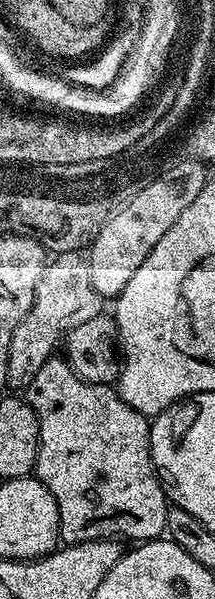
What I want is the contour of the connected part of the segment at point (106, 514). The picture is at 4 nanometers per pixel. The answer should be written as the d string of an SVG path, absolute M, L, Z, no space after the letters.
M52 356L45 364L41 365L40 372L36 372L36 376L32 376L29 386L25 387L24 397L36 412L36 420L38 421L36 477L39 482L44 484L44 488L48 488L48 492L52 492L52 500L56 500L59 539L66 544L91 542L101 538L111 540L127 540L126 538L131 538L131 543L134 544L161 539L166 528L168 499L166 493L162 490L161 482L158 481L158 475L154 472L154 462L150 459L150 422L147 415L136 412L131 408L118 395L117 389L113 385L101 386L100 384L85 382L83 378L77 378L72 367L66 363L65 357L62 356Z

